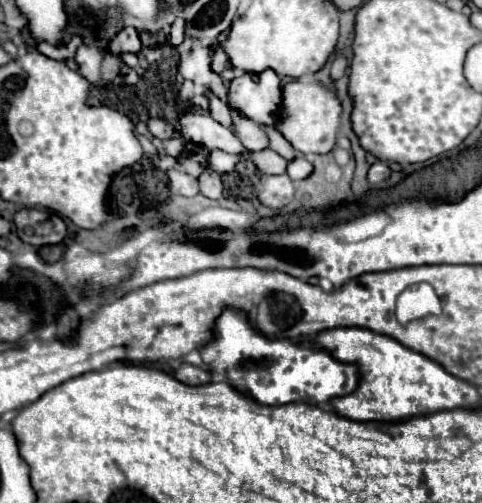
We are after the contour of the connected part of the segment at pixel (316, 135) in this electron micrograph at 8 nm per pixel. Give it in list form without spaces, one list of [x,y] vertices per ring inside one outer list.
[[[293,80],[283,86],[283,120],[277,128],[283,136],[301,152],[301,154],[327,154],[333,150],[339,122],[341,122],[341,100],[337,98],[335,88],[325,86],[321,82],[299,82]]]

